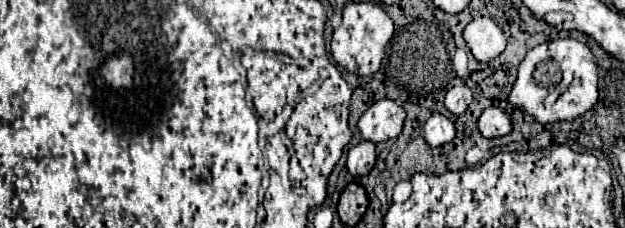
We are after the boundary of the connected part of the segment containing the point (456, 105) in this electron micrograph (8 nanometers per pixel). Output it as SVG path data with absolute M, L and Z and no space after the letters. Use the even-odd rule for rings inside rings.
M465 84L453 86L453 88L447 92L447 96L445 96L445 106L447 106L447 110L449 110L451 114L455 114L455 116L463 114L463 112L469 108L471 102L473 102L473 92L471 92Z

